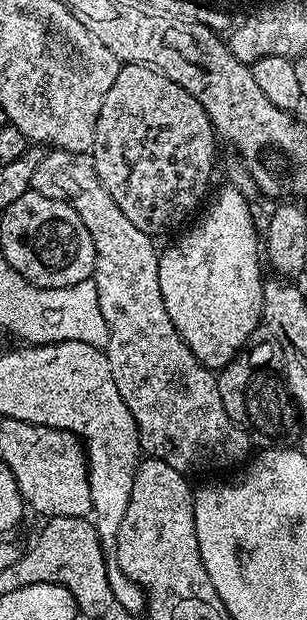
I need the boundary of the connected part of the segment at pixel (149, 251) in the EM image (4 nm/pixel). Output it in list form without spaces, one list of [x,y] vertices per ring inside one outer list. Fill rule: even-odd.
[[[51,149],[40,168],[36,168],[32,188],[40,192],[40,196],[67,202],[76,216],[80,216],[84,228],[88,228],[88,236],[92,236],[92,244],[96,248],[92,281],[98,289],[100,312],[104,312],[110,333],[108,344],[104,347],[106,359],[112,368],[112,380],[116,380],[116,388],[124,404],[128,404],[128,412],[132,412],[132,420],[136,420],[141,453],[156,460],[164,460],[164,464],[187,476],[193,475],[193,470],[218,470],[221,466],[234,466],[242,461],[245,463],[246,453],[252,443],[251,435],[230,419],[224,408],[224,400],[220,400],[215,371],[196,360],[176,330],[176,324],[172,324],[168,308],[164,308],[164,296],[160,292],[159,251],[154,251],[150,243],[153,242],[151,235],[140,232],[140,228],[136,228],[136,224],[132,224],[132,220],[120,212],[116,200],[108,196],[104,184],[98,178],[93,157],[86,152]]]

